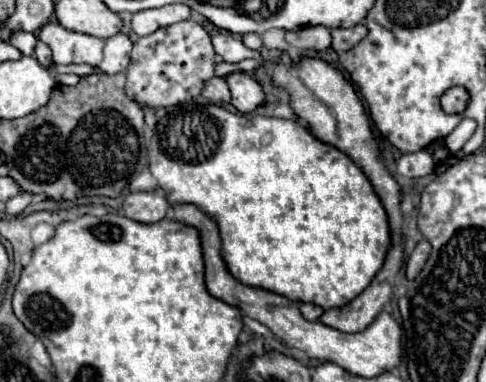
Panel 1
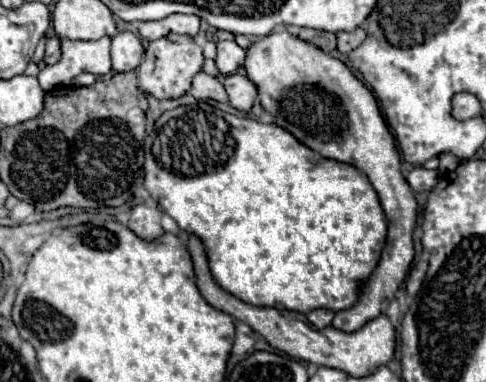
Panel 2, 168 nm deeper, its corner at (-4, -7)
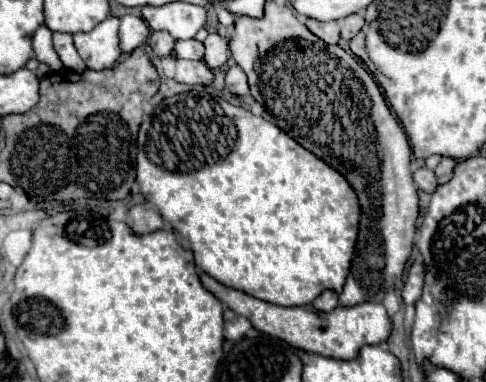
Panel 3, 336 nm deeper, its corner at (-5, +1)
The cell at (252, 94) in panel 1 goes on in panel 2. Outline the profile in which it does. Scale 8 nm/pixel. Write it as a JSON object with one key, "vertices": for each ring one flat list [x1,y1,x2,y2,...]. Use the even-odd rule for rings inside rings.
{"vertices":[[230,74,222,82,230,96,230,104,240,112,248,112,258,98,258,90,254,88,254,84,242,74]]}

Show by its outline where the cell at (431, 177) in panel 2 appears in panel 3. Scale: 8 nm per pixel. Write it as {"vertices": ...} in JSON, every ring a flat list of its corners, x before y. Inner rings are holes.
{"vertices":[[419,168,419,170,413,174,413,178,415,178,415,184,419,186,419,190,429,192,429,194,433,194,435,188,439,186,435,174,433,174,429,168]]}

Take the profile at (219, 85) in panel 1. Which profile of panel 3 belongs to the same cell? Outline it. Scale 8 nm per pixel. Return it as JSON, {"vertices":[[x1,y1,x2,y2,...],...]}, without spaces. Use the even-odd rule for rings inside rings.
{"vertices":[[177,60,175,80,185,84,211,84,213,72,203,60]]}

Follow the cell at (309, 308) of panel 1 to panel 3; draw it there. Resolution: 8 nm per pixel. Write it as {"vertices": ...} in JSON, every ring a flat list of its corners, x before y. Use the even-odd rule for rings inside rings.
{"vertices":[[327,290,327,292,323,292,321,296,317,296,313,300,313,308,321,310,321,312,331,312,337,306,339,306,339,294,333,292,333,290]]}

